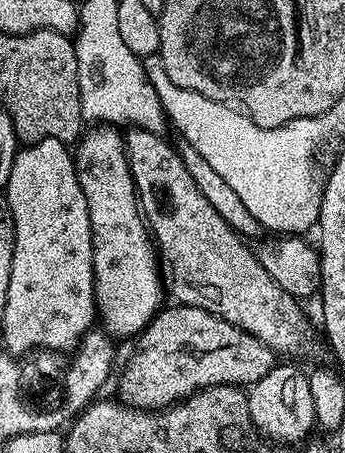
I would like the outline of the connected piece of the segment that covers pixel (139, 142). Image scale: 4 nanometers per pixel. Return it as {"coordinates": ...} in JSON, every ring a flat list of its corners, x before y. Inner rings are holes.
{"coordinates":[[132,128,124,134,124,151,130,164,130,172,134,176,136,196,140,200,140,209,145,223,154,239,158,251,158,265,162,271,162,282,173,294,175,301,181,306,202,308,262,340,272,349,273,354,283,356,289,354,289,359,312,358,320,350,321,339,318,330,308,323,301,303,290,292,286,292,262,268,256,259,255,249,243,237,232,230,230,224,222,220,222,216,214,210,206,197,202,196,201,189,194,184,194,179,187,172,177,147,155,130,140,130]]}

